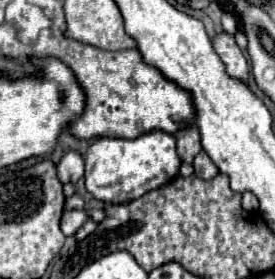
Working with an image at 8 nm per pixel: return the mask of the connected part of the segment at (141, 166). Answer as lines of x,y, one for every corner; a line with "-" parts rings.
153,130
135,140
97,138
85,154
85,188
93,198
109,204
127,204
147,190
171,182
179,174
181,160
175,152
175,138
167,132

